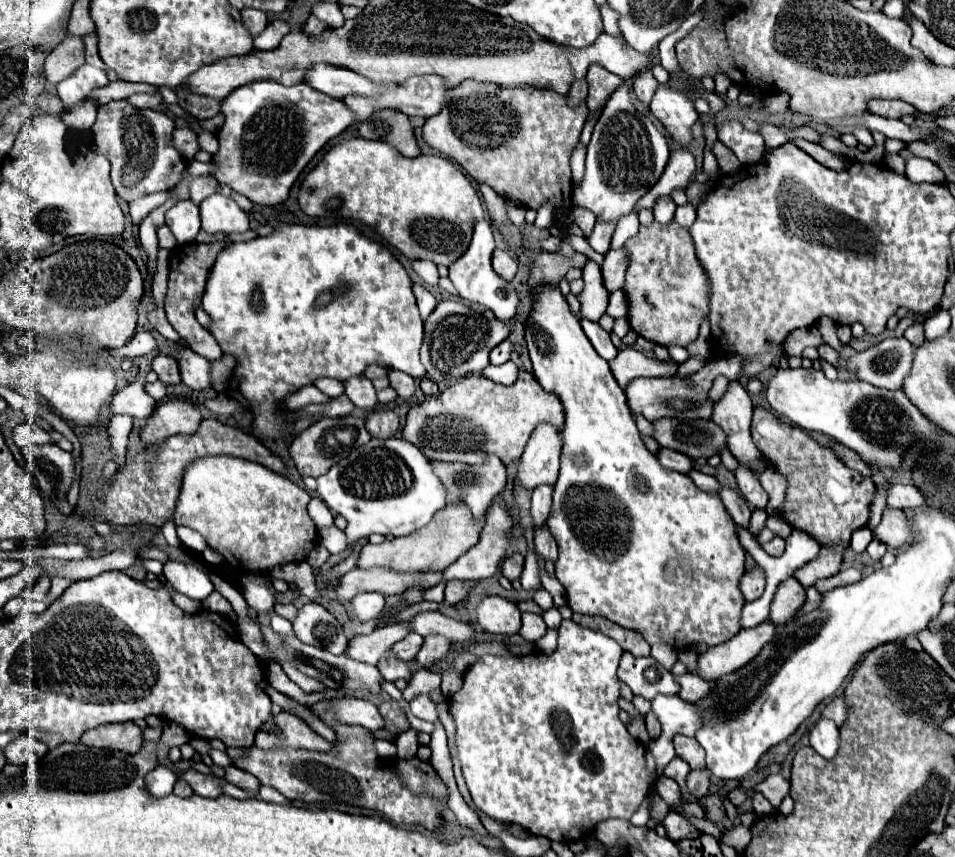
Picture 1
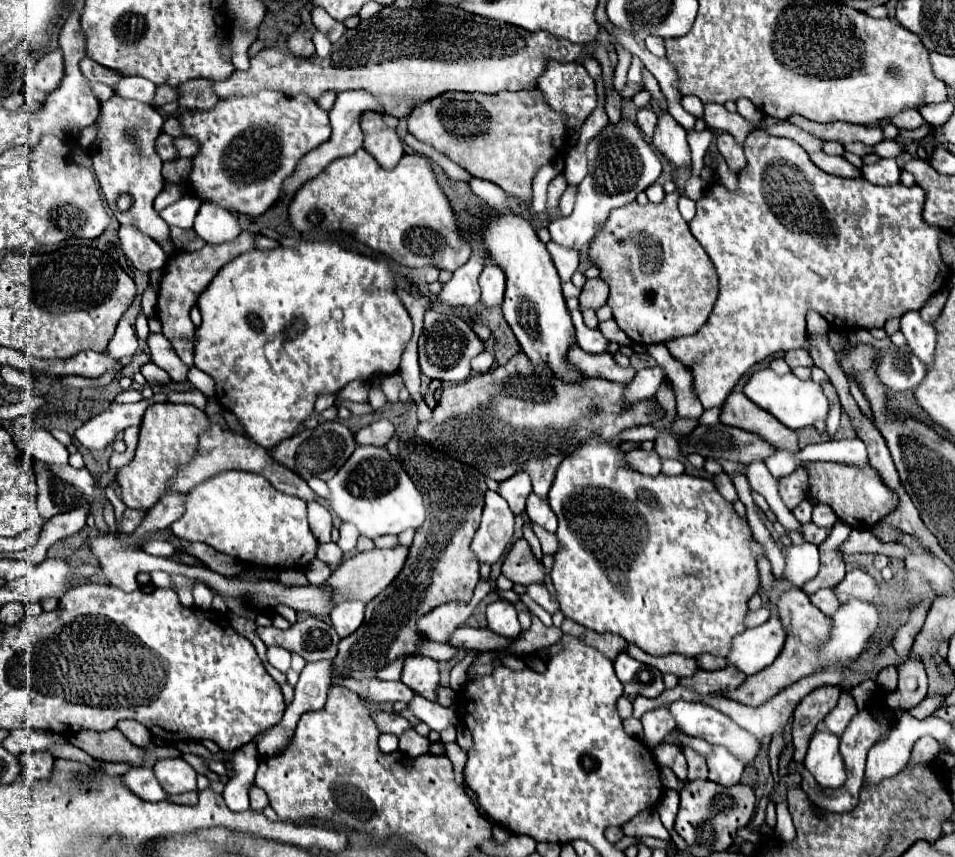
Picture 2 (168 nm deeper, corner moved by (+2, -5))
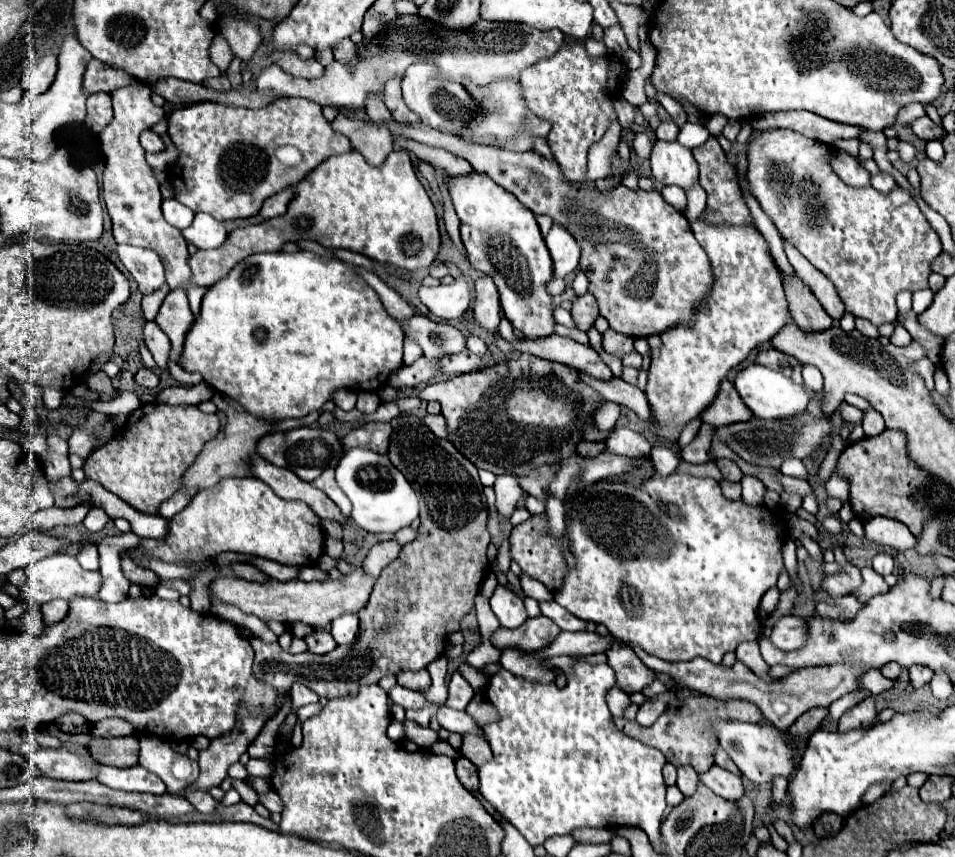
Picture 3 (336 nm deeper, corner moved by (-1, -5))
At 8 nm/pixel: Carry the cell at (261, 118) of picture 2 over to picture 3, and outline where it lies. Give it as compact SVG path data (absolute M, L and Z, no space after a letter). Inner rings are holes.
M278 98L278 102L260 110L198 102L172 112L172 128L168 120L168 134L170 132L170 138L178 148L178 160L168 170L174 198L190 206L194 212L212 214L220 222L258 214L268 196L284 190L286 186L294 186L326 158L352 150L350 140L344 134L334 132L330 122L322 116L320 104L306 98Z

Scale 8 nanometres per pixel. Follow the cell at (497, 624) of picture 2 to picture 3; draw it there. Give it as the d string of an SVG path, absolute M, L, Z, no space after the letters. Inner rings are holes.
M496 586L492 598L490 598L490 606L496 614L496 618L500 620L500 626L504 628L514 628L514 626L522 626L528 618L524 602L518 594L514 594L508 586Z

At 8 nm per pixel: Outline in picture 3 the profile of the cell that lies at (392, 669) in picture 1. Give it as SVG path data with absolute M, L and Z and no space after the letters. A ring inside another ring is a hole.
M442 706L442 708L438 708L436 716L438 716L440 726L446 728L448 732L456 732L456 734L462 734L462 736L464 734L476 734L476 736L486 738L484 730L478 726L478 722L462 710L452 710L448 706Z

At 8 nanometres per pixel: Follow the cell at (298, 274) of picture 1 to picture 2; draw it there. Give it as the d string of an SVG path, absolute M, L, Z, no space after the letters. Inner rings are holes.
M317 240L317 242L301 242L299 246L293 248L273 248L273 250L249 250L237 258L233 258L229 264L217 272L217 276L211 280L207 290L199 296L197 302L203 322L197 328L195 334L195 366L203 372L207 372L215 384L217 384L217 394L215 398L223 408L233 412L239 422L245 428L245 434L257 442L259 446L271 450L275 448L281 440L289 438L295 434L295 430L313 414L315 398L321 392L339 392L349 384L351 380L361 380L367 382L375 374L395 374L401 364L401 356L411 342L413 336L413 322L409 312L405 310L403 302L399 300L395 292L395 274L391 272L391 266L383 258L371 258L363 256L353 250L345 250L335 242L329 240Z

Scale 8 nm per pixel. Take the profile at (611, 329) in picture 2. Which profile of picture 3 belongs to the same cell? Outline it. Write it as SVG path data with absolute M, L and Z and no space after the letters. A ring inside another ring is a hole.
M608 330L604 334L604 350L616 358L624 358L626 354L630 354L634 350L634 338L626 336L626 334L620 334L620 332L614 332L614 330Z

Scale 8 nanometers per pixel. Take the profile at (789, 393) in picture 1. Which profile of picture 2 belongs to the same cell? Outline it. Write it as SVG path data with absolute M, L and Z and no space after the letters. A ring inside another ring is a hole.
M771 368L753 372L751 380L743 388L745 396L753 400L757 406L773 414L781 424L785 424L791 430L799 430L805 426L815 426L817 420L827 420L829 414L829 400L823 394L821 384L813 380L799 380L793 372L785 376L777 376Z

